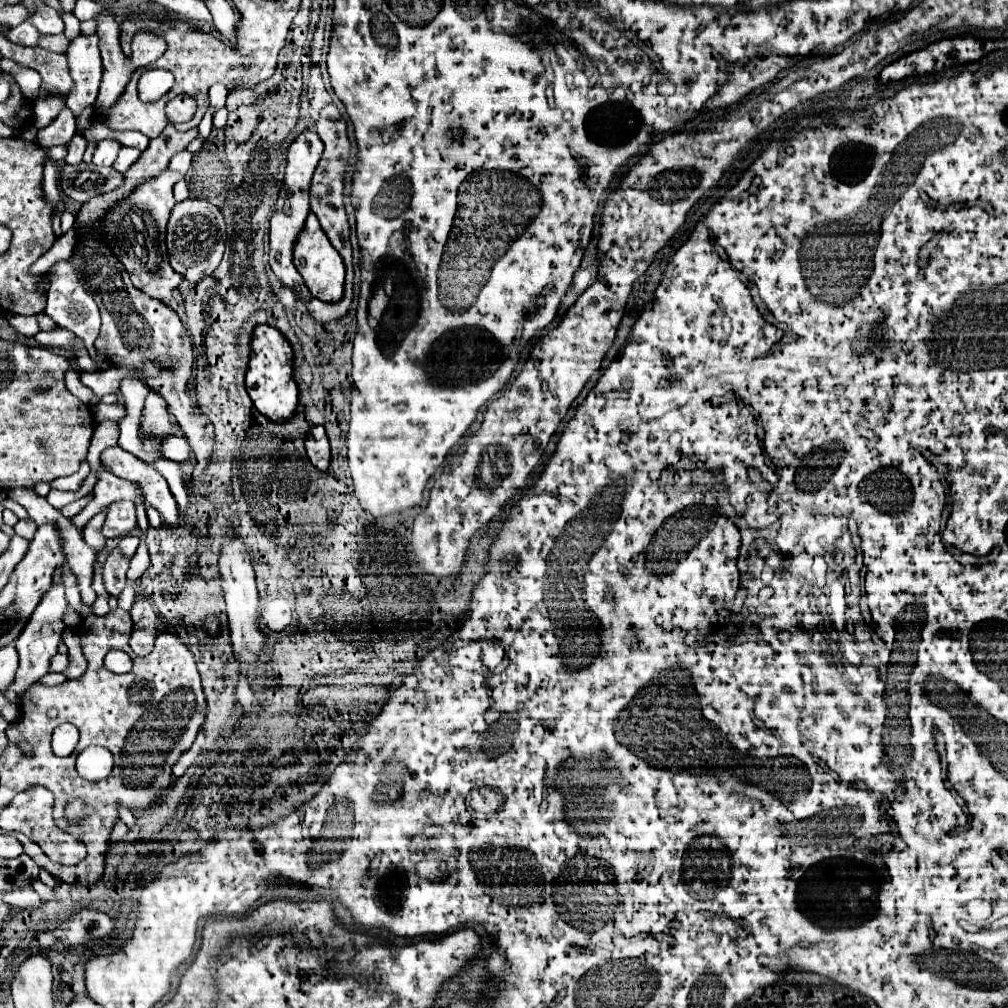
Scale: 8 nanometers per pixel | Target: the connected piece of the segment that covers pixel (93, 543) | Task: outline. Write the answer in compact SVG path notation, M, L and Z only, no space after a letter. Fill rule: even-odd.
M103 511L97 513L97 515L89 521L89 525L83 529L83 539L85 539L85 543L87 543L89 547L93 547L95 551L101 551L101 549L105 547L105 541L107 541L107 539L103 539L103 535L101 535L101 525L103 525Z

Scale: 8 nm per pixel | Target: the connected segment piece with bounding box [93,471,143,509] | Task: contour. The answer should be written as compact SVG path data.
M109 471L101 473L101 479L95 485L93 493L95 493L93 509L103 509L103 505L109 505L109 503L113 503L117 499L131 499L135 503L143 501L143 497L139 493L139 487L135 483L119 479Z

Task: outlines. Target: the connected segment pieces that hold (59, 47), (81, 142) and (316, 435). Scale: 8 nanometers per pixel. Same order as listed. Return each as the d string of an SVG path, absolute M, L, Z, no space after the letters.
M41 35L39 37L39 45L47 51L57 51L57 53L65 53L69 39L65 35Z
M75 135L69 143L67 143L67 155L65 155L65 163L79 163L83 159L87 141L83 135Z
M313 425L309 429L307 439L305 439L305 449L307 449L307 457L311 459L311 463L317 469L327 471L329 457L331 457L331 449L329 449L329 439L325 435L323 425Z

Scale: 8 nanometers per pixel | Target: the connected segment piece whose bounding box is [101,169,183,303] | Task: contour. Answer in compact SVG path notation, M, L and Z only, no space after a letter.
M165 169L159 177L151 177L151 181L143 181L127 201L119 201L113 209L107 211L107 217L101 221L103 235L115 235L115 257L123 263L131 281L137 289L143 289L149 297L159 299L161 303L169 303L173 289L179 287L183 277L175 273L167 261L165 249L165 225L169 221L171 209L175 207L173 185L183 179L181 173Z

